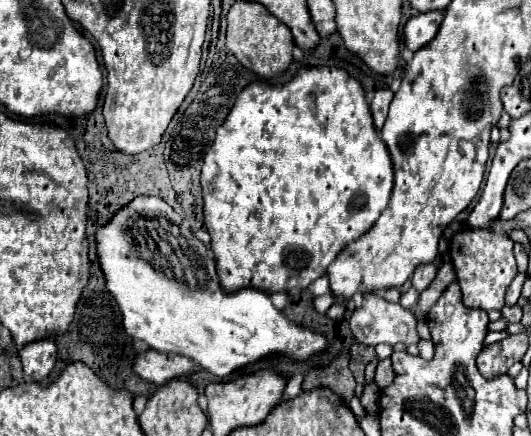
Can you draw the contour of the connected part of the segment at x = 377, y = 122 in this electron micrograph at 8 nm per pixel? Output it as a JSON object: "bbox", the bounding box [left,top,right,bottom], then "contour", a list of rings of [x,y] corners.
{"bbox":[370,90,394,132],"contour":[[[378,90],[370,102],[370,110],[372,110],[372,116],[374,116],[374,126],[376,126],[376,132],[382,130],[382,124],[386,120],[386,114],[388,114],[388,106],[392,102],[394,94],[392,90]]]}

